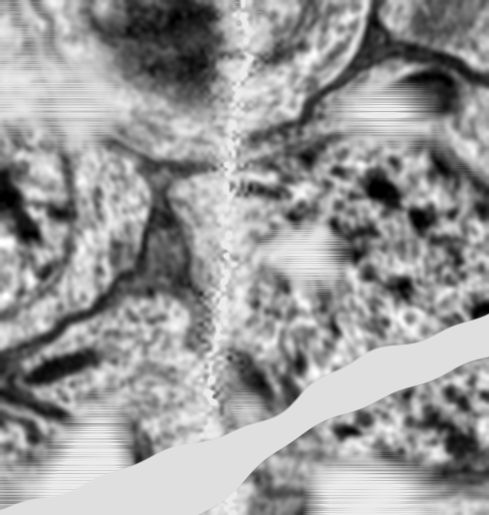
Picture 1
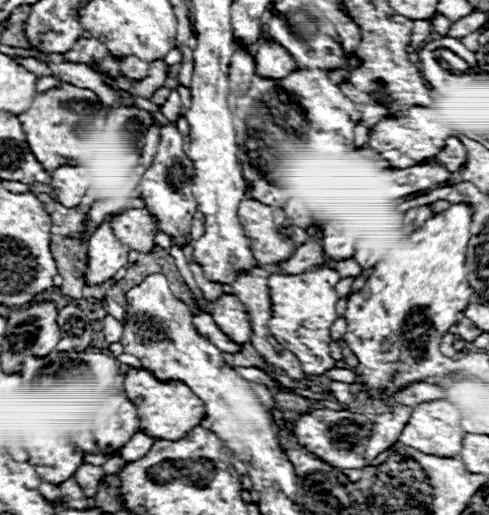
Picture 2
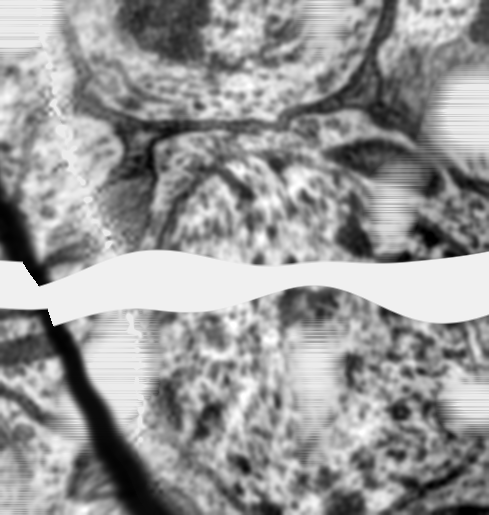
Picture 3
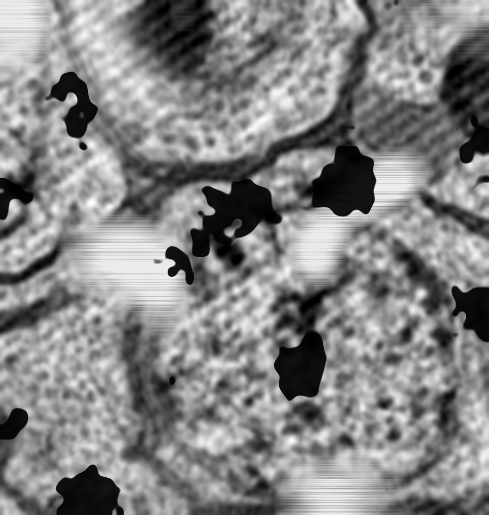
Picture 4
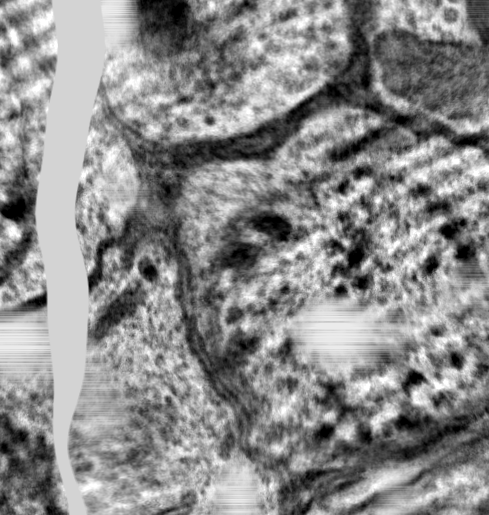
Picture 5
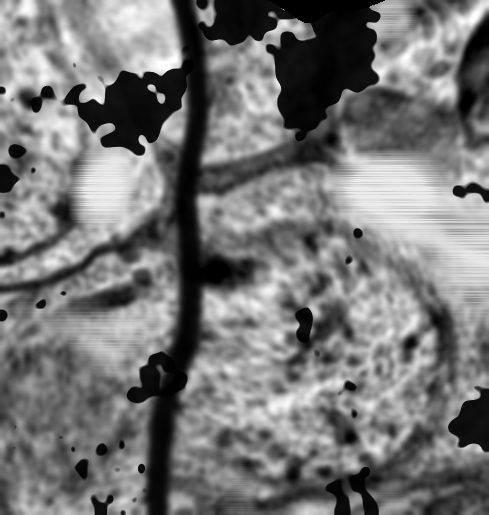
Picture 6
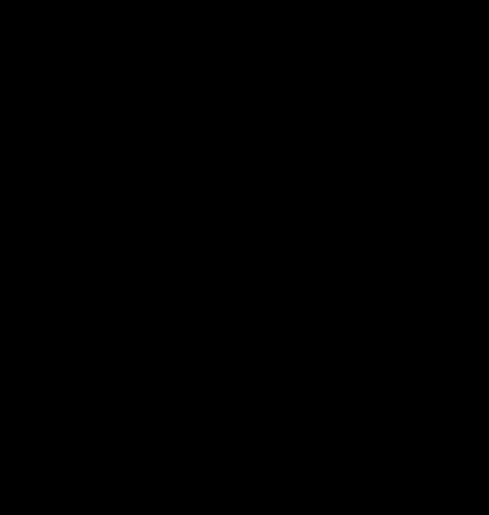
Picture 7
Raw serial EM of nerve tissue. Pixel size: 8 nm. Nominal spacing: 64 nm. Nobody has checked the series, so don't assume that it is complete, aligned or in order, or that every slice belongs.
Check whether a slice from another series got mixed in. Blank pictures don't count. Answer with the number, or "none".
2

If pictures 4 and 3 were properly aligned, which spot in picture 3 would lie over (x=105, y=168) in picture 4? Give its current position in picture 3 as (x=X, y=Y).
(x=103, y=137)

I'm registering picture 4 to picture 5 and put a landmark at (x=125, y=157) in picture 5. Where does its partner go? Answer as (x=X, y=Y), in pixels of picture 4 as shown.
(x=117, y=159)

